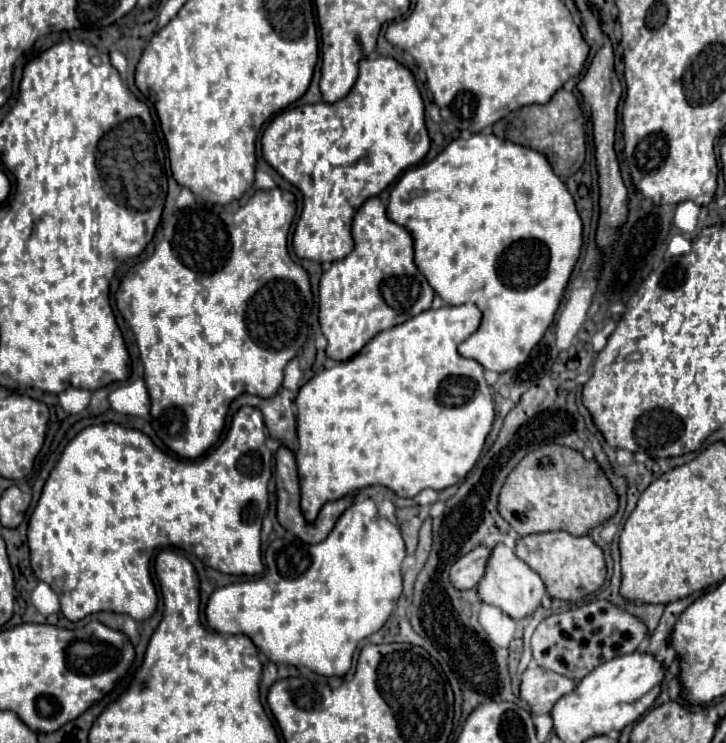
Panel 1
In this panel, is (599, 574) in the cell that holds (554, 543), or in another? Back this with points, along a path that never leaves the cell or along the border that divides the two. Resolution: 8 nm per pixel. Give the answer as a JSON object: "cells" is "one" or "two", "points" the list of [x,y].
{"cells":"one","points":[[578,555]]}

